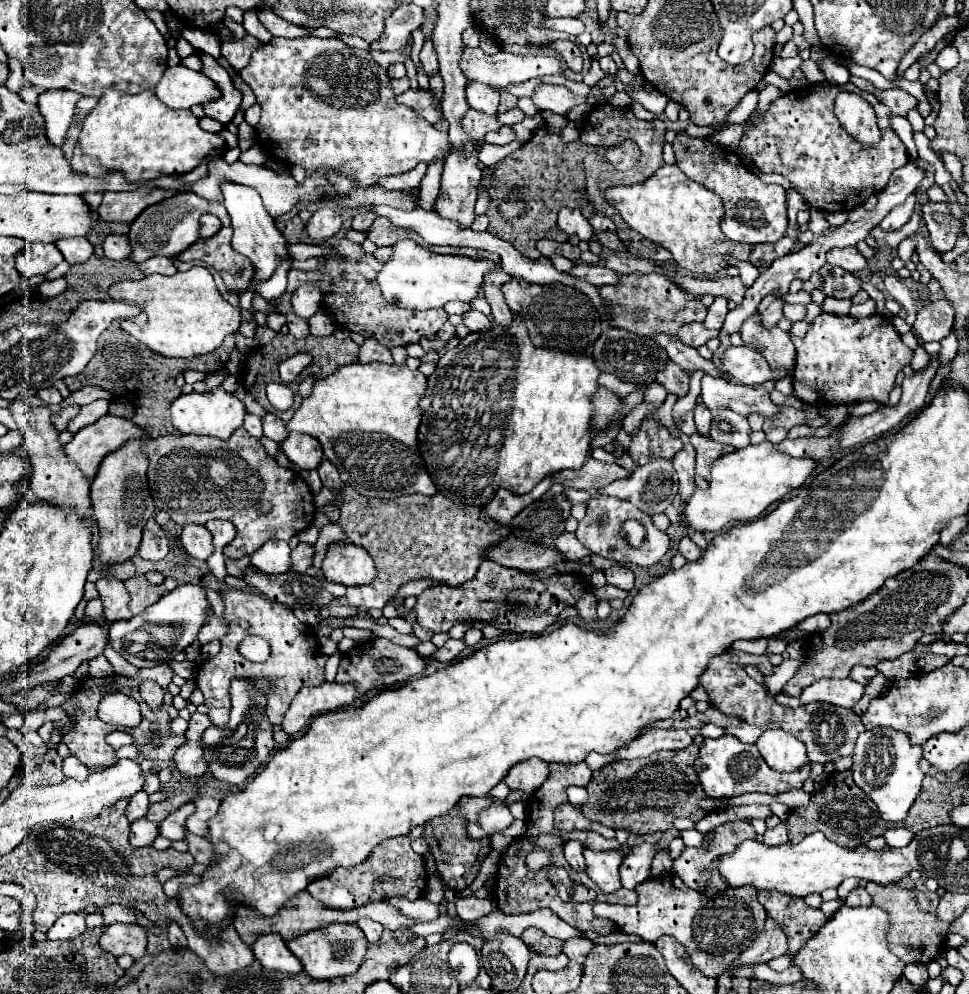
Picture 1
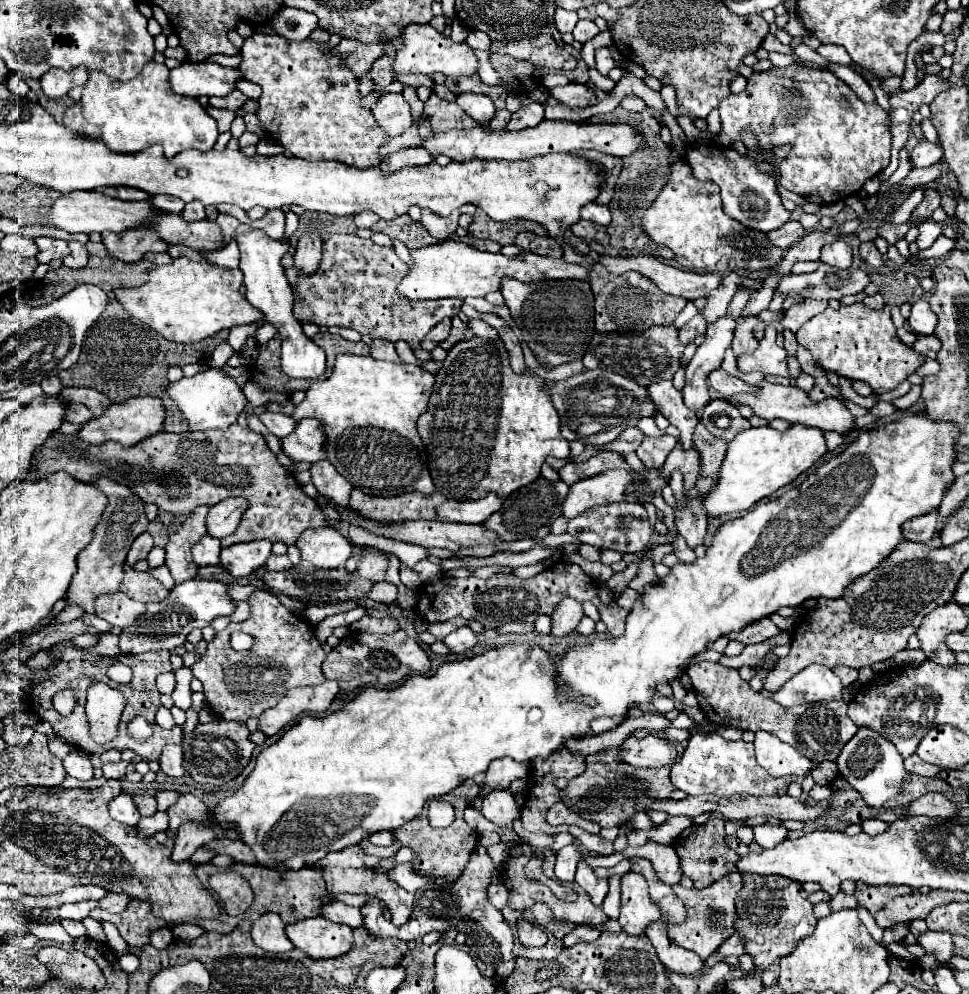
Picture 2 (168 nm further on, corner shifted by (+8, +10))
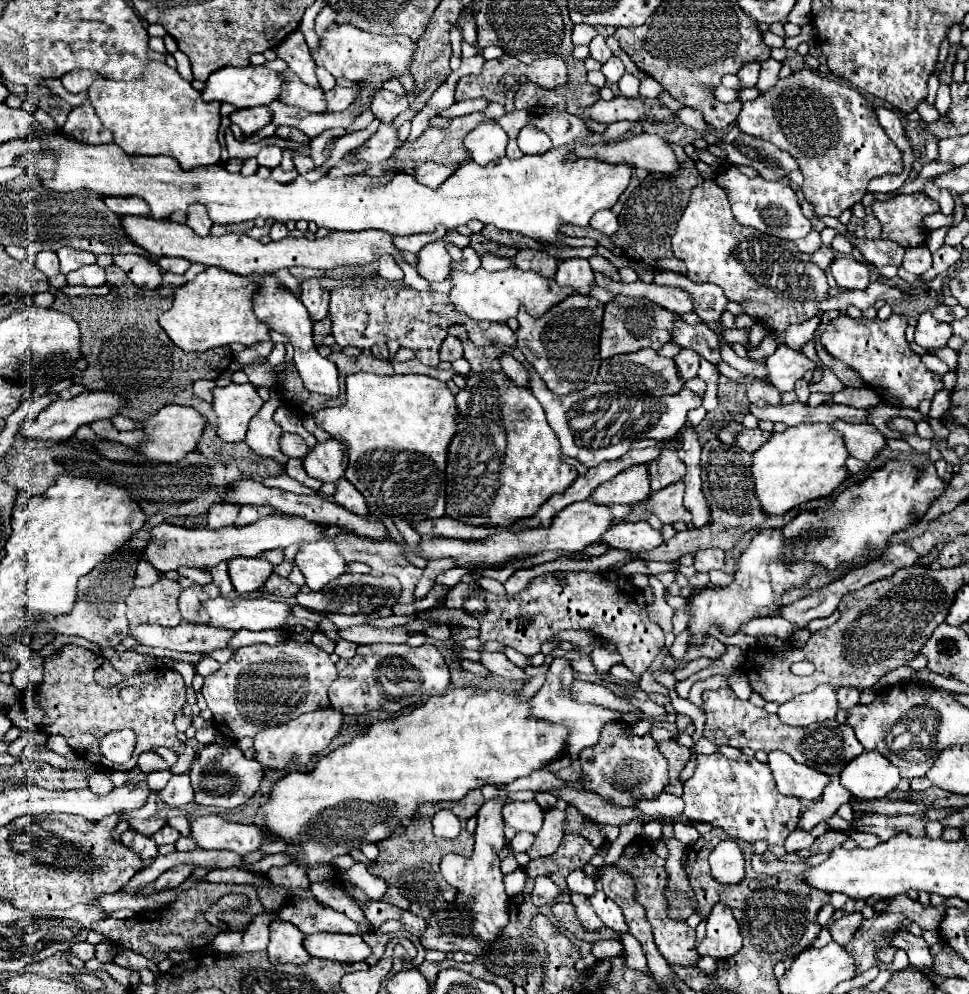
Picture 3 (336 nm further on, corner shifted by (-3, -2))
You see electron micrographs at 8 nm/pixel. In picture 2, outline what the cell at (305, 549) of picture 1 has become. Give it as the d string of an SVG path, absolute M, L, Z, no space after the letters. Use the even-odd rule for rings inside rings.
M272 554L268 558L268 570L286 570L288 566L292 566L288 554Z

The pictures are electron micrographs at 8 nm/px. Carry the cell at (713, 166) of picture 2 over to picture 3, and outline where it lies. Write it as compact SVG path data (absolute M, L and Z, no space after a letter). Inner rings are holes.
M729 166L719 172L717 184L727 190L733 216L743 226L753 226L763 234L771 234L783 240L797 240L811 232L811 222L801 214L799 200L789 184L785 182L767 182L761 176L747 178L735 166Z

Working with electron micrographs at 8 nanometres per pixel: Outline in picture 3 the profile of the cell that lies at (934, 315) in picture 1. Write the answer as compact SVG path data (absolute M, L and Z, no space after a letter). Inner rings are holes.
M923 312L917 320L915 342L923 348L945 348L951 334L953 334L953 328L949 324L937 322L931 316L931 312Z

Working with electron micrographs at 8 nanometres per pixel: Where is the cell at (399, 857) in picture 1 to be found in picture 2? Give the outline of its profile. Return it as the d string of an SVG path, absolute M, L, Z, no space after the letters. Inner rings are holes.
M352 846L352 848L344 848L344 850L340 850L340 852L328 854L328 856L324 858L324 868L318 868L320 874L322 874L322 878L324 878L324 882L326 882L326 888L328 888L330 892L334 892L334 894L338 894L338 890L344 890L344 892L350 892L350 894L360 894L360 892L372 894L372 896L384 900L384 902L390 906L390 910L394 912L394 920L392 920L392 922L394 922L396 926L404 924L404 922L410 918L410 914L412 914L414 894L406 892L402 886L398 886L394 880L390 880L388 870L394 868L394 864L396 864L394 856L382 858L382 862L380 862L378 868L366 868L366 866L362 864L364 858L366 858L366 854L364 854L364 850L362 850L360 846Z

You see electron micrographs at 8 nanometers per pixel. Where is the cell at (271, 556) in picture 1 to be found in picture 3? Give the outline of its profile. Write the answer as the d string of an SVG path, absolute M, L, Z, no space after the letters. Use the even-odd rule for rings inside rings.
M239 558L229 562L229 576L239 594L255 592L263 588L273 572L273 564L259 558Z

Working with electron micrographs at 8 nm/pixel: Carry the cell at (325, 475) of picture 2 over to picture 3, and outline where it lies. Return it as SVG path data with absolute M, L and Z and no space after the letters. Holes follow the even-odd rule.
M341 478L337 482L337 490L335 494L331 496L331 500L339 506L343 506L345 510L357 514L357 516L367 516L369 510L367 510L367 504L363 500L363 496L357 492L357 488L353 488L345 478Z

